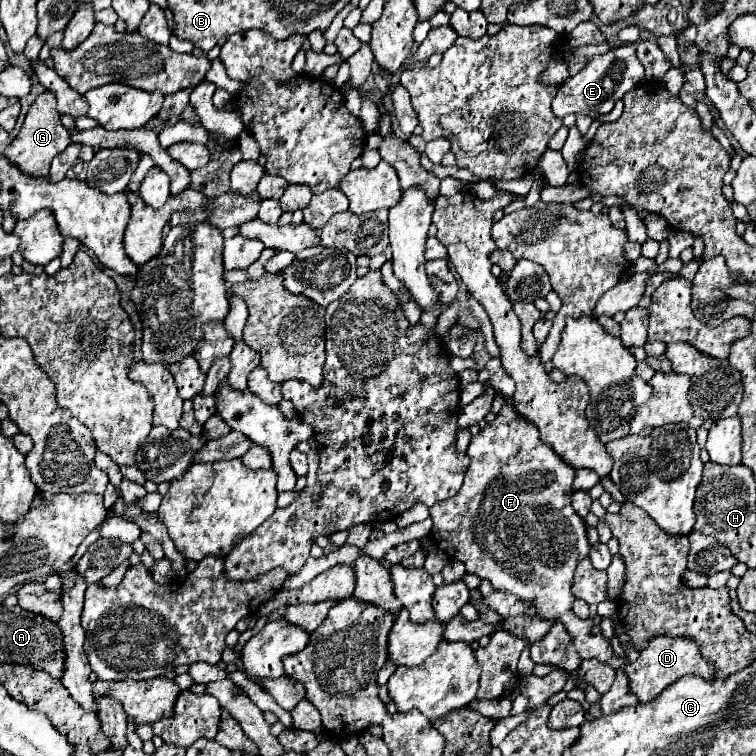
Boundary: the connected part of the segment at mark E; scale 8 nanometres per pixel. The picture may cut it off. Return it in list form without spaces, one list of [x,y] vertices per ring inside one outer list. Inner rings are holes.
[[[632,44],[620,46],[602,56],[592,56],[588,66],[580,74],[568,78],[562,84],[562,88],[558,90],[558,94],[552,102],[552,110],[560,118],[564,118],[566,114],[572,114],[572,112],[584,114],[590,118],[608,114],[614,108],[616,100],[620,100],[628,90],[636,88],[642,80],[644,80],[644,66],[636,58],[636,48]]]

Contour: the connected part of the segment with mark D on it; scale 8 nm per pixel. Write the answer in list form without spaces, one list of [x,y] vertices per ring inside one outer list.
[[[652,636],[648,640],[648,646],[640,650],[640,656],[636,662],[626,666],[626,674],[630,678],[632,692],[640,698],[640,702],[654,700],[666,686],[680,680],[686,674],[698,674],[706,680],[714,678],[714,666],[700,654],[700,646],[686,636],[670,638],[670,636]]]

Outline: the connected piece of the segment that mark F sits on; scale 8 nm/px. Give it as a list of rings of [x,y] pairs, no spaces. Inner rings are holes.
[[[504,404],[492,424],[486,424],[468,446],[470,468],[464,478],[462,488],[450,500],[438,502],[430,508],[432,514],[432,538],[440,550],[446,552],[450,560],[462,562],[468,574],[476,574],[482,580],[490,580],[496,590],[516,594],[528,602],[532,608],[526,614],[544,614],[548,620],[564,622],[566,630],[572,632],[574,646],[580,658],[596,658],[606,662],[614,652],[610,642],[594,634],[592,620],[580,620],[572,614],[572,574],[576,564],[588,556],[590,542],[586,536],[586,522],[572,510],[572,482],[576,470],[566,464],[550,444],[540,440],[538,428],[518,414],[512,404]]]

